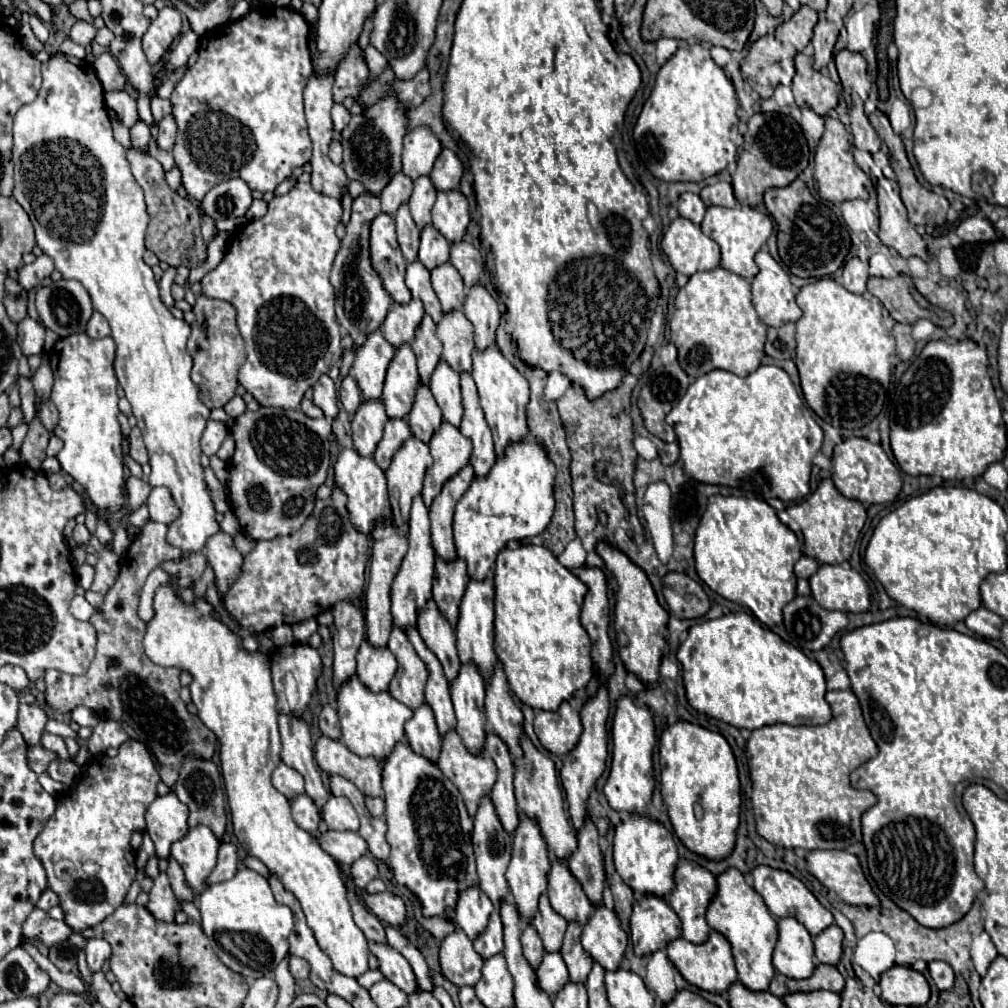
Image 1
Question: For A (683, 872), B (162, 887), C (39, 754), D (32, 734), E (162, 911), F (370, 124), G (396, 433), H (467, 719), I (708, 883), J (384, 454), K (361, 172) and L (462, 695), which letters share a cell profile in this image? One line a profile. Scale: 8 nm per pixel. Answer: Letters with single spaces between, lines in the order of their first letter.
A I
B E
C
D
F K
G J
H L

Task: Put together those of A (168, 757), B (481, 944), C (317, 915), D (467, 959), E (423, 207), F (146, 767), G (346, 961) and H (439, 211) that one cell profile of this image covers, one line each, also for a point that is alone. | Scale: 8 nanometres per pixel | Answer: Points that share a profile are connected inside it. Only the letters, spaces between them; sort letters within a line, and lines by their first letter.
A
B
C G
D
E
F
H

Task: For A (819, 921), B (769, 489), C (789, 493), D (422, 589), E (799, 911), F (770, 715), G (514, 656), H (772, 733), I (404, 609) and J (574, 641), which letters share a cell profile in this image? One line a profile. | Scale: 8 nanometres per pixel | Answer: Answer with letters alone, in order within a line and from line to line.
A E
B C
D I
F
G J
H

